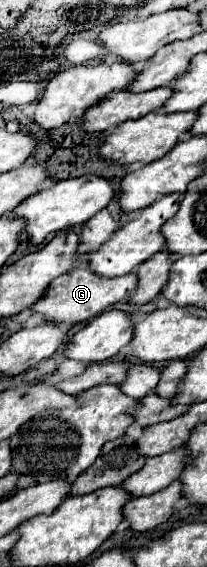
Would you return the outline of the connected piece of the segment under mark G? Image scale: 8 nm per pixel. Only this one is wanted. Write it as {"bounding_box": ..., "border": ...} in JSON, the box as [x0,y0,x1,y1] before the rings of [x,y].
{"bounding_box":[30,267,136,325],"border":[[[78,267],[78,269],[72,269],[56,279],[52,279],[48,289],[44,291],[42,299],[38,299],[38,303],[34,303],[30,307],[30,311],[40,313],[46,323],[76,325],[76,323],[84,323],[84,321],[100,315],[108,307],[126,299],[130,295],[130,291],[134,291],[134,287],[136,287],[134,273],[124,275],[124,277],[114,277],[114,279],[102,279],[100,275],[94,275],[92,271],[88,271],[86,267]]]}

